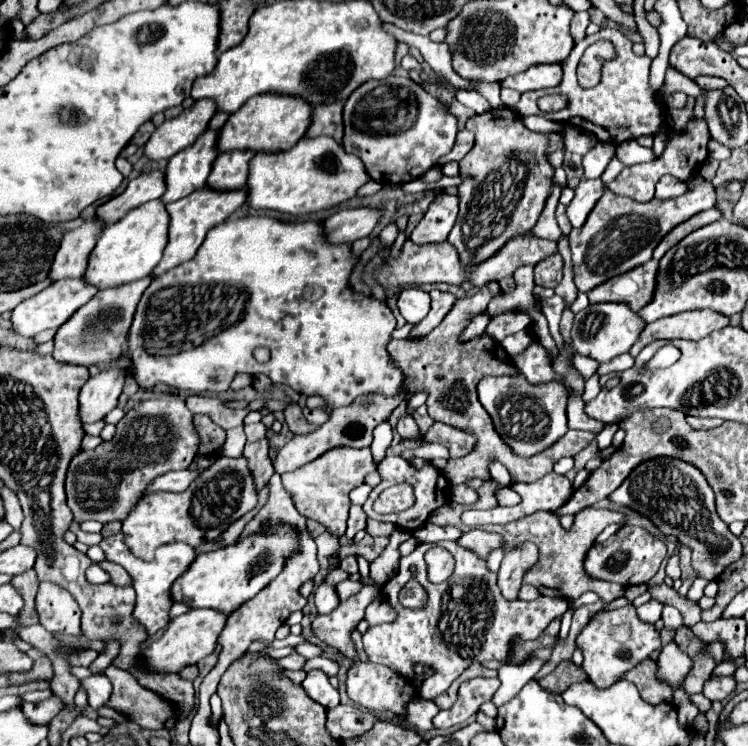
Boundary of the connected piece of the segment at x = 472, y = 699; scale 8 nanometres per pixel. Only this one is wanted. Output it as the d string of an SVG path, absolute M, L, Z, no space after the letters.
M472 678L468 682L462 682L458 690L458 700L454 702L450 710L440 710L434 716L432 720L434 726L444 730L444 728L466 722L470 716L476 714L476 710L484 702L488 702L494 696L498 686L500 686L498 678Z

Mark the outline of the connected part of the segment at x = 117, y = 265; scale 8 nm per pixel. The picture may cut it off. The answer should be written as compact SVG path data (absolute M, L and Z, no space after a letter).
M150 200L130 210L116 224L104 228L94 250L90 252L84 280L98 290L104 290L146 278L162 258L164 246L168 242L168 220L170 218L164 204L160 204L160 200Z

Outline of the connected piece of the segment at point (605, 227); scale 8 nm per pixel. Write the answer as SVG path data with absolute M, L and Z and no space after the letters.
M614 154L612 160L601 176L605 184L604 196L596 202L594 210L588 214L582 228L572 228L568 234L570 250L572 250L572 272L574 284L580 292L588 292L594 286L602 284L604 280L624 274L652 258L656 244L680 222L692 218L694 214L714 208L716 206L716 192L710 182L698 184L694 190L672 198L672 200L658 200L652 198L650 202L636 202L628 196L618 196L608 190L608 183L614 180L625 168L624 162L618 160Z

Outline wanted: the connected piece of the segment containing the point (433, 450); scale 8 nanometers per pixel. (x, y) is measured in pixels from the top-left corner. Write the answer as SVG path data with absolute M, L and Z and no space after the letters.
M426 444L426 446L418 446L418 448L412 448L408 452L402 454L402 458L412 458L412 456L420 456L420 458L426 458L426 460L434 460L434 458L444 458L444 460L450 460L450 454L444 446L440 444Z

